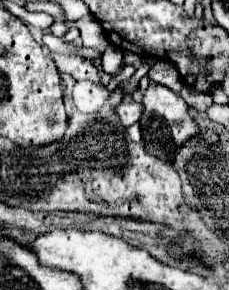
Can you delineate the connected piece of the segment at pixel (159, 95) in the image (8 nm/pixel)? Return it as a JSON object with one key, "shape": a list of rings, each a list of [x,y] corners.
{"shape":[[[151,81],[141,105],[143,105],[143,115],[139,123],[141,123],[143,141],[145,141],[147,151],[151,151],[153,155],[159,155],[159,159],[171,159],[171,155],[189,139],[189,135],[197,131],[197,123],[189,115],[187,103],[171,89]]]}

